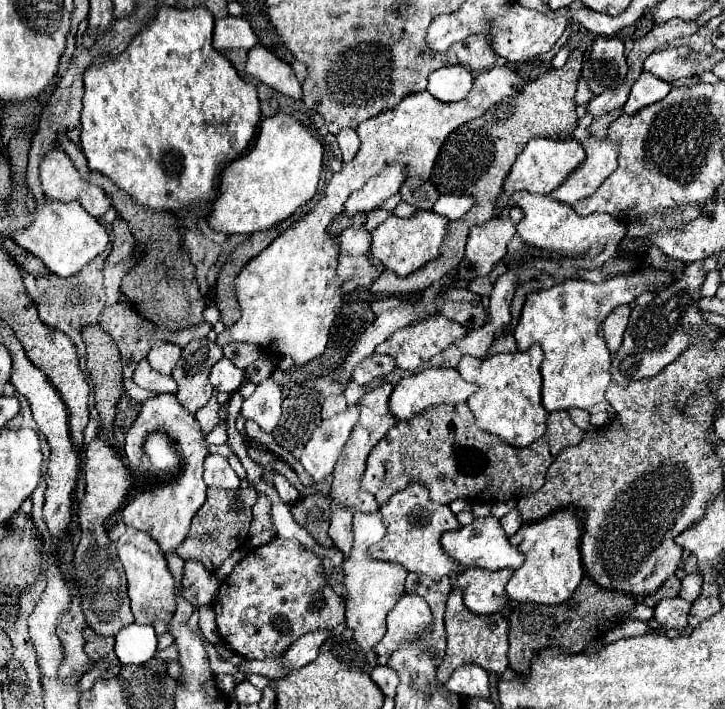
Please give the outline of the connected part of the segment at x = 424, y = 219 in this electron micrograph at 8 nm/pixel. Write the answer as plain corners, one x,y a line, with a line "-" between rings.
419,211
417,215
409,219
401,219
395,215
389,215
377,229
373,229
373,245
371,245
371,255
377,257
385,269
397,273
399,277
407,277
411,271
417,271
431,259
439,255
441,241
447,231
447,217
441,217
433,211

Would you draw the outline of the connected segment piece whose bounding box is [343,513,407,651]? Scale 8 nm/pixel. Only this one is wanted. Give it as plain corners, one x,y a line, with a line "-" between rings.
355,513
353,517
353,533
355,543
351,557
343,561
343,573
345,573
345,619
347,625
355,631
355,641
365,649
371,651
385,635
385,617
387,613
397,605
397,601
405,593
405,577
407,571
399,563
389,561
377,561
369,555
369,547
383,539
385,527
379,513

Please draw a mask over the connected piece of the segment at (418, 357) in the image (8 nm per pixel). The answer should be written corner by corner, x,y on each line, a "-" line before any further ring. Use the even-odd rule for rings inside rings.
437,315
435,319
429,319
429,321
411,325
411,327
401,327
399,331
395,331
389,339
385,339
385,341
377,347
377,353
389,355
389,357
395,359
397,367
413,371
413,369
417,369
419,365
423,365
425,361
429,361
431,357
435,357
437,353
441,353
443,349
447,349
455,339
463,337
465,333
467,333
467,329
461,327
459,323
453,323
453,321
449,321
447,317

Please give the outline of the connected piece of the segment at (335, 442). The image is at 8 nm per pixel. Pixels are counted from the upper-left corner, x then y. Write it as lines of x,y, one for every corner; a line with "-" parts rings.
355,405
331,419
321,421
321,425
315,427
301,455
305,471
315,481
321,481
333,473
335,461
339,459
341,449
349,439
349,433
357,423
357,419
359,419
359,407

